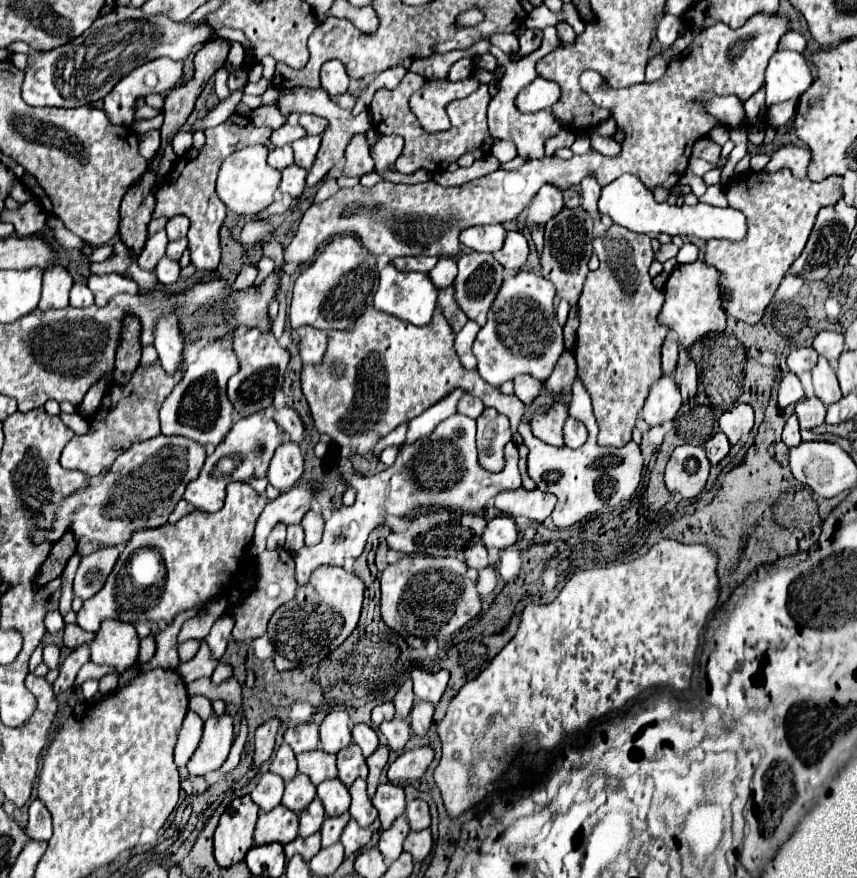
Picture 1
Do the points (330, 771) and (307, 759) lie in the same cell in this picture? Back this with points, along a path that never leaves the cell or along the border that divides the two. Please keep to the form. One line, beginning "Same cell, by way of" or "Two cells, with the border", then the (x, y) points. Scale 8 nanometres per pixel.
Same cell, by way of (330, 766)

